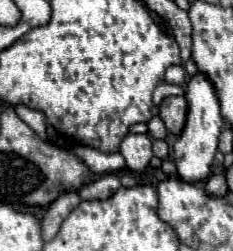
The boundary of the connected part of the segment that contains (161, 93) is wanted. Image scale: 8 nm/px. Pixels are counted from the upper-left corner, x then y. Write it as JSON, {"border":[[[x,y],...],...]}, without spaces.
{"border":[[[162,81],[153,93],[153,104],[159,106],[160,103],[169,96],[179,96],[184,95],[185,91],[180,87],[180,85],[172,85],[172,83],[166,83]]]}

